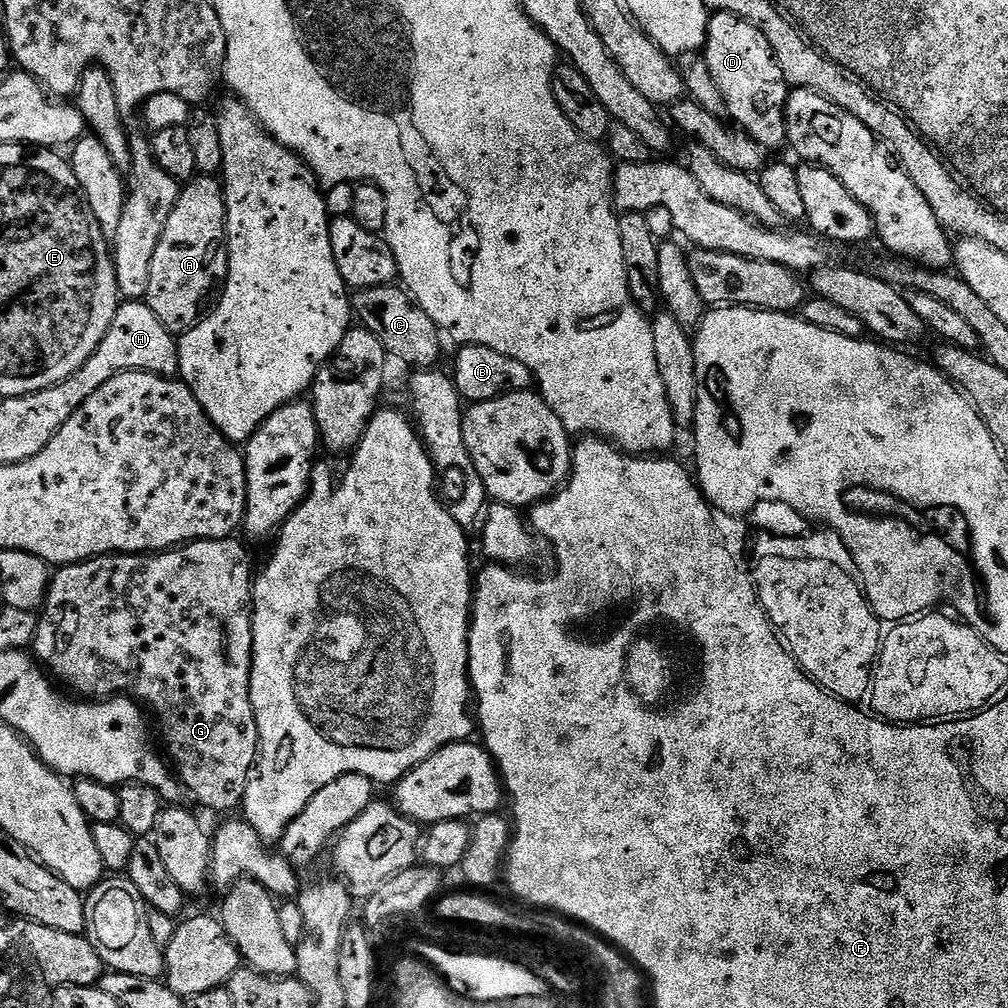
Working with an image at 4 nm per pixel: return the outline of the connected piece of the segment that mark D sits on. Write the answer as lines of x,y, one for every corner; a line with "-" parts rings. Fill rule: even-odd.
733,12
709,15
708,40
702,49
702,59
710,66
710,74
718,90
722,90
722,98
726,98
731,123
766,150
783,149
788,139
784,107
788,104
790,86
766,34

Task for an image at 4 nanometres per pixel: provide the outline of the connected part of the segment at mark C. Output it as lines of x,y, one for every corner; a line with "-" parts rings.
403,287
362,288
351,297
351,301
355,319
359,321
363,328
370,330
370,334
374,334
374,338
378,338
378,342
382,342
385,352
393,361
401,360
402,363
409,364
409,369
412,370
432,370
437,367
436,359
440,356
441,333
430,318
430,314
426,314
426,310
419,308
415,300
408,295

